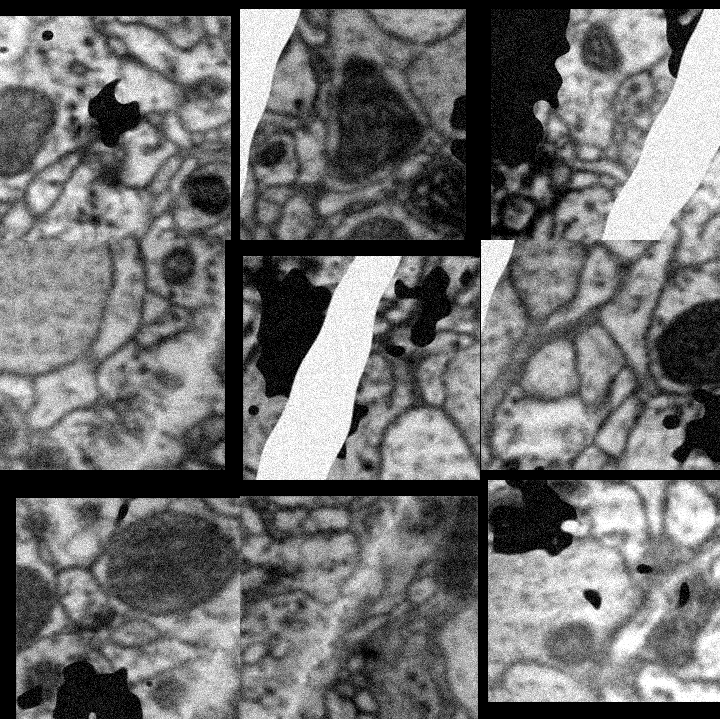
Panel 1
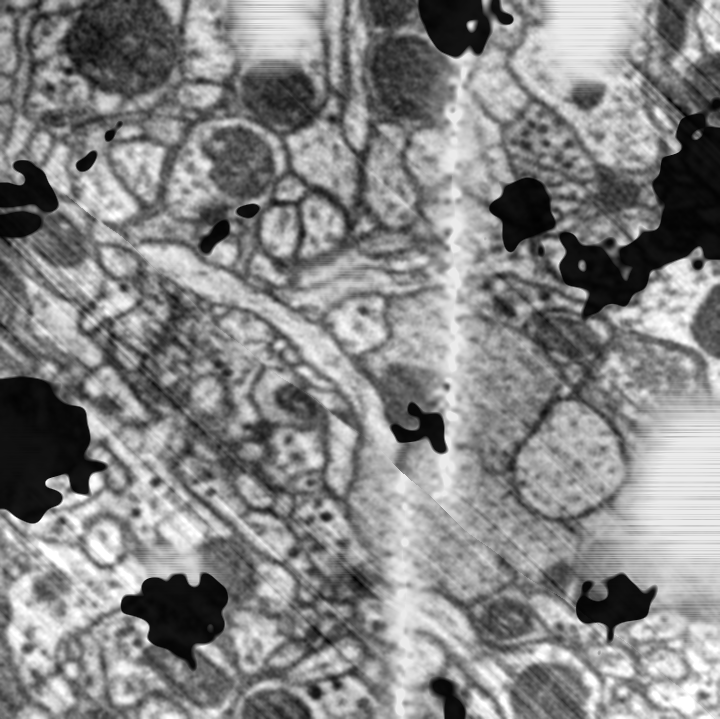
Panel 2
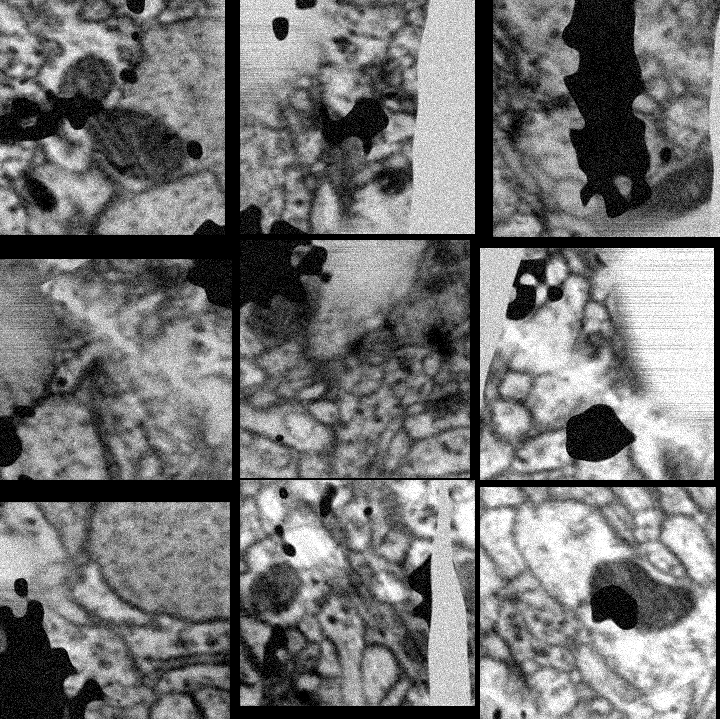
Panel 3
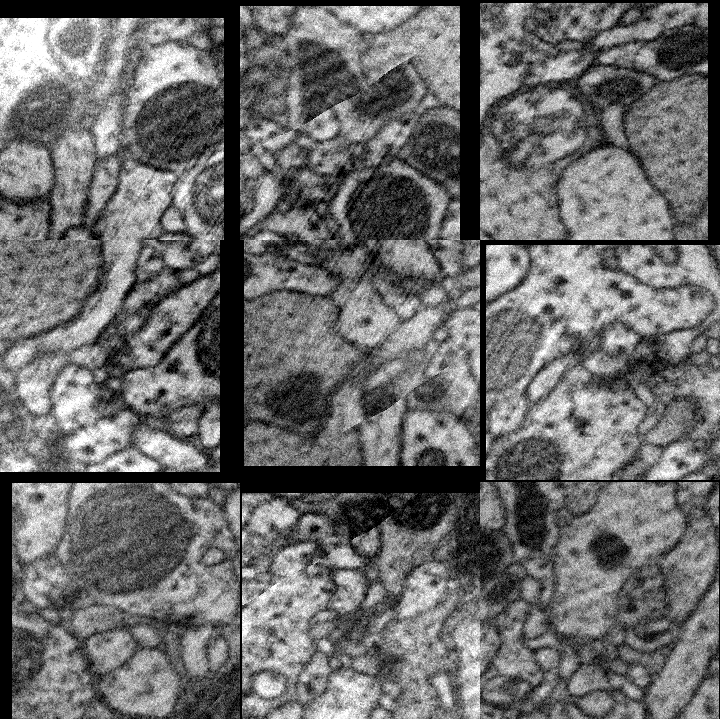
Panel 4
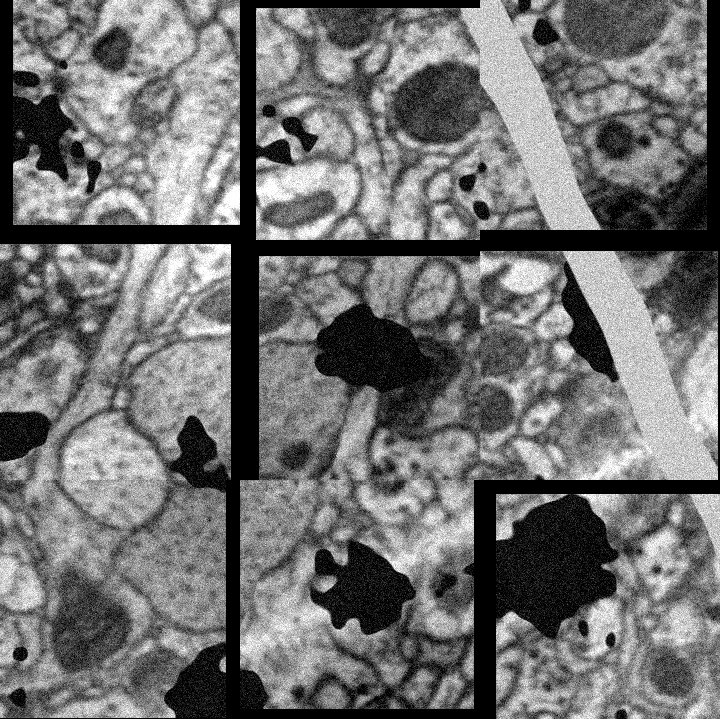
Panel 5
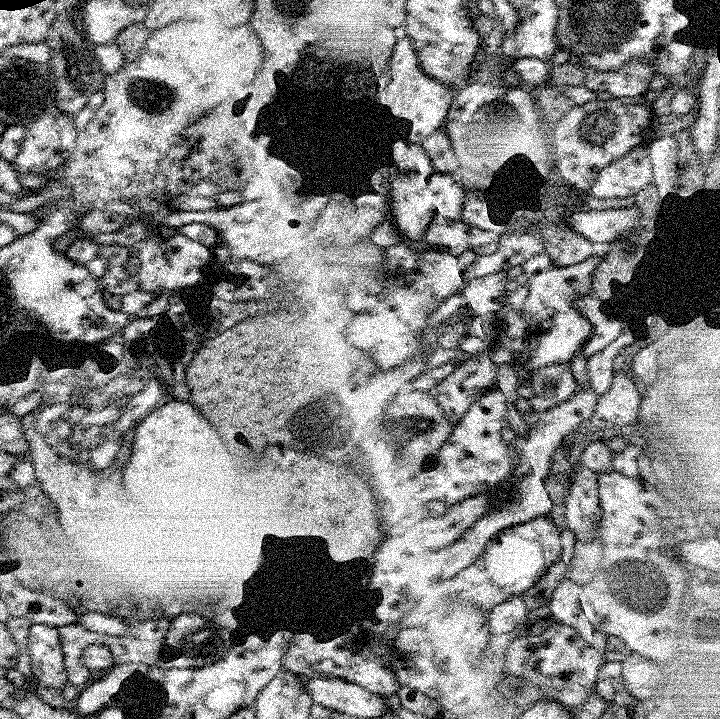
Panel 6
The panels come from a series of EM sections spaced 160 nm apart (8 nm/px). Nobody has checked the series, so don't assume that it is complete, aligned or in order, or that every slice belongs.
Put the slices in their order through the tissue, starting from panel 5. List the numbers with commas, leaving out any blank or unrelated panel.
5, 1, 4, 2, 6, 3

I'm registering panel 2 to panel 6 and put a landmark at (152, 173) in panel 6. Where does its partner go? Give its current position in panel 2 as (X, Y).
(596, 173)

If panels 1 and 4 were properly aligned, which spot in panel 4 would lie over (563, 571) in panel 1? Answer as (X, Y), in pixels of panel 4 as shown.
(286, 330)

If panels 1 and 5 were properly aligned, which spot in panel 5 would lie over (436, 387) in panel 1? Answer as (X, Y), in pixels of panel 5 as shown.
(125, 388)

